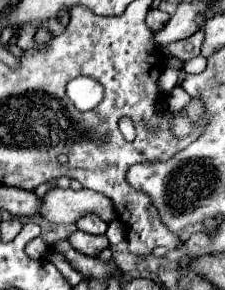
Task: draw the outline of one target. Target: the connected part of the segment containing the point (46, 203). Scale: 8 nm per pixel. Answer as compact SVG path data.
M49 189L41 199L41 207L39 215L51 223L75 223L87 213L97 213L107 223L115 219L111 199L91 189Z

